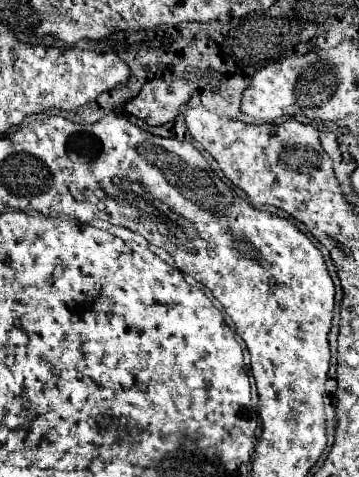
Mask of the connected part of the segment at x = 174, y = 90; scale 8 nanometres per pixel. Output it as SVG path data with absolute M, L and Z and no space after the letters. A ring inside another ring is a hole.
M152 79L142 87L138 97L126 103L126 111L148 125L164 125L178 117L194 91L196 87L188 79Z

